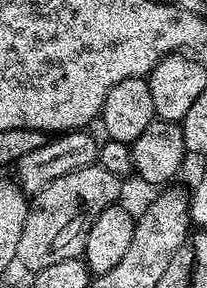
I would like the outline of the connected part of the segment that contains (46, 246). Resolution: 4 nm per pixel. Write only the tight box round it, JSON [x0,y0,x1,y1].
[17,165,123,272]

